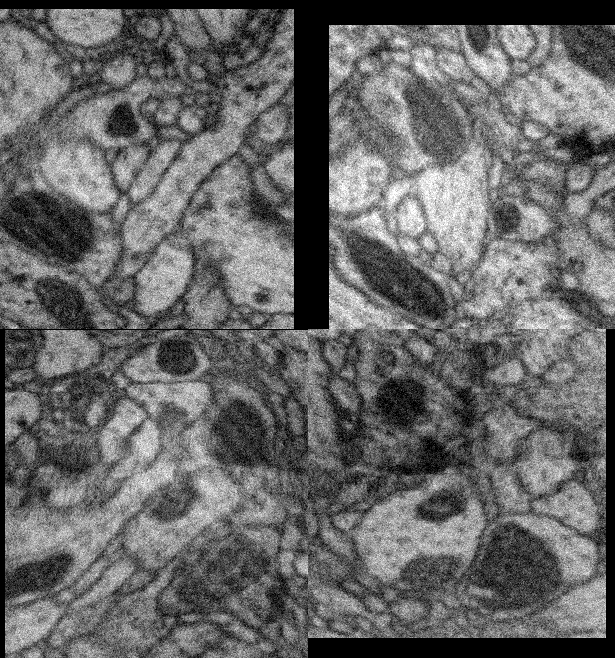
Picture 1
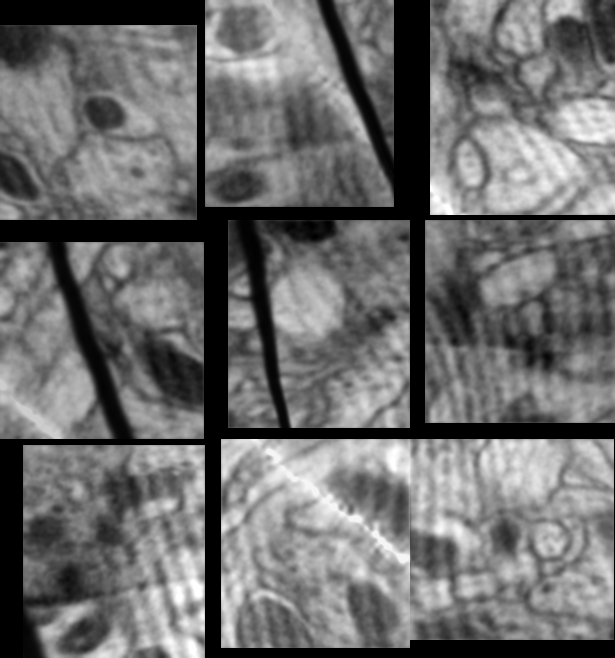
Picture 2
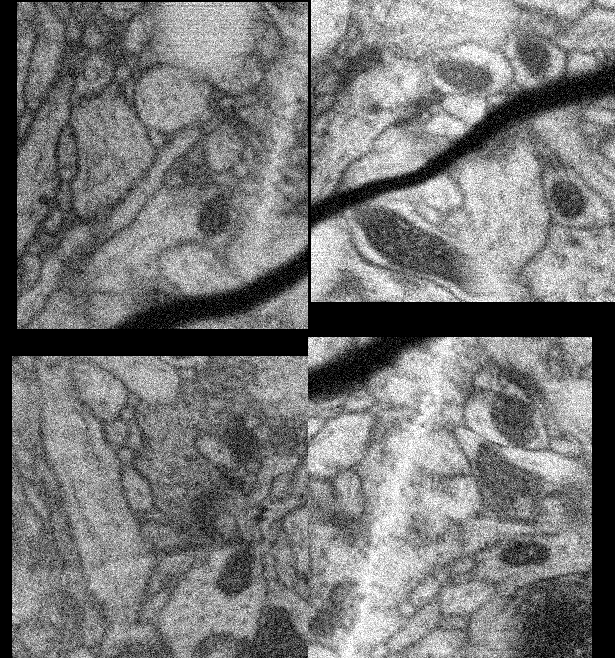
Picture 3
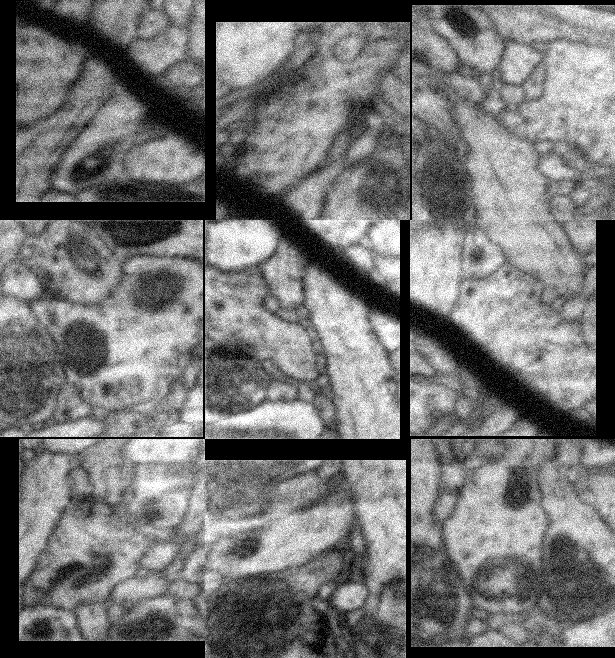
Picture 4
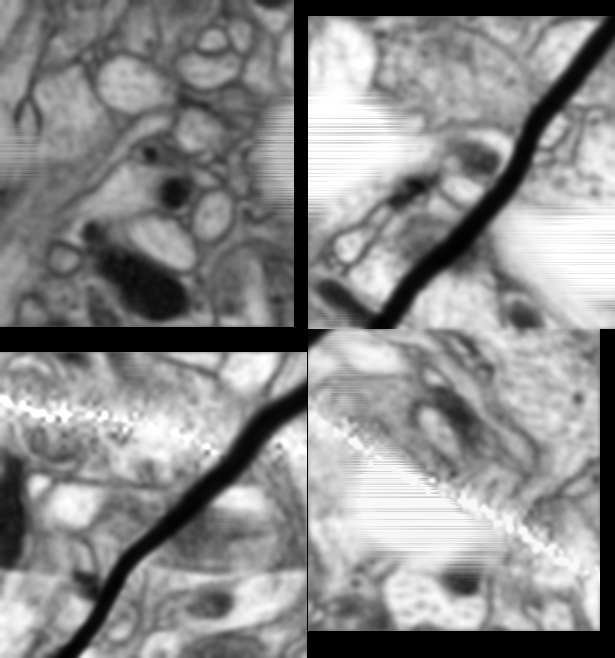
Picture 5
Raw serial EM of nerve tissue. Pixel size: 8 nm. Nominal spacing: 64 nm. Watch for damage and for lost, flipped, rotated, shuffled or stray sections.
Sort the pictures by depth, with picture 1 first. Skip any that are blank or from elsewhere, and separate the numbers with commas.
1, 2, 3, 5, 4

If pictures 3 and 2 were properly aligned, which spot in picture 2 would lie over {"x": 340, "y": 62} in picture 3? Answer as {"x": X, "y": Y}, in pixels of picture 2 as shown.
{"x": 349, "y": 327}

